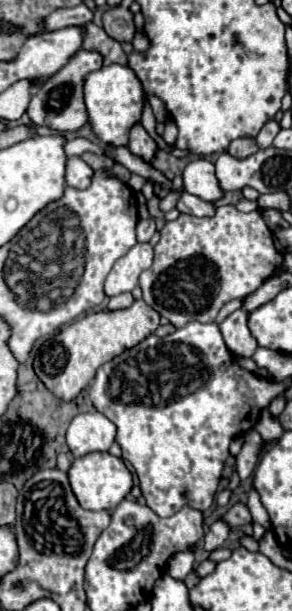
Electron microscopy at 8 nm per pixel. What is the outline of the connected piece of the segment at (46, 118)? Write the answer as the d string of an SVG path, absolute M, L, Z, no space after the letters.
M81 49L63 69L59 69L55 75L51 75L33 95L31 105L27 109L27 115L33 125L37 127L49 127L53 131L79 131L83 125L89 123L89 115L85 111L83 103L83 77L79 73L89 73L101 69L101 55L93 51Z

